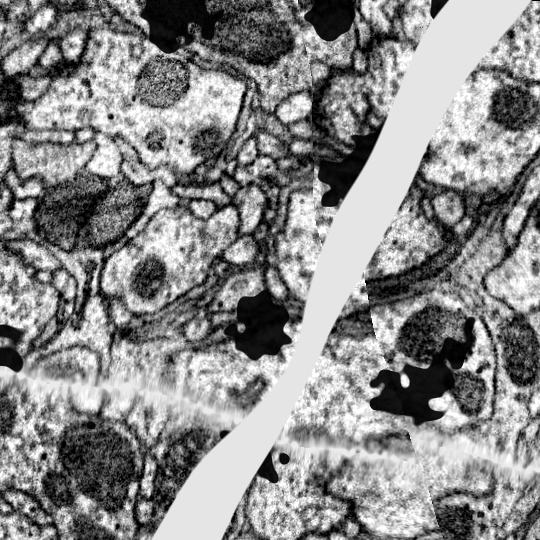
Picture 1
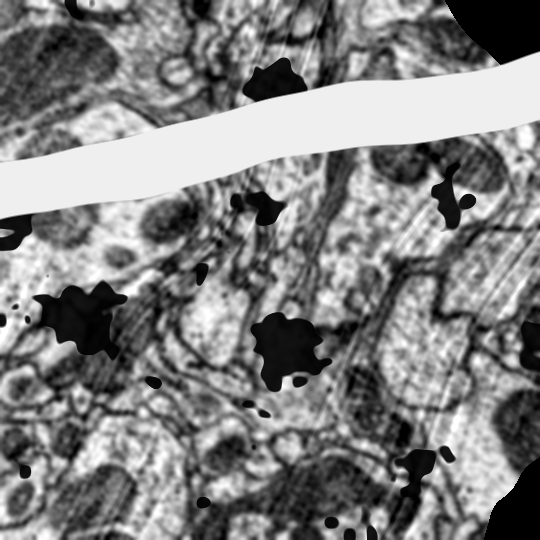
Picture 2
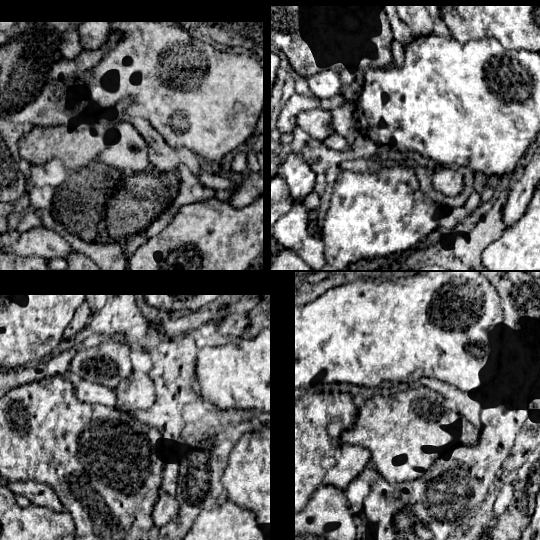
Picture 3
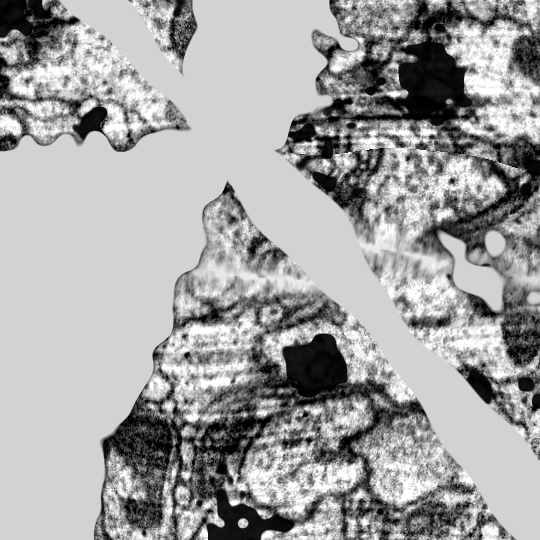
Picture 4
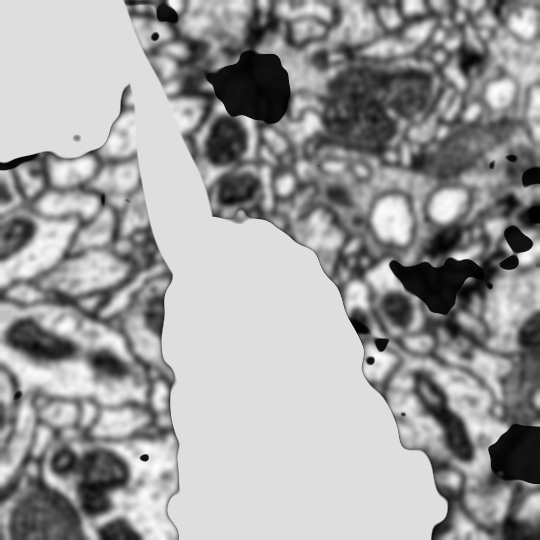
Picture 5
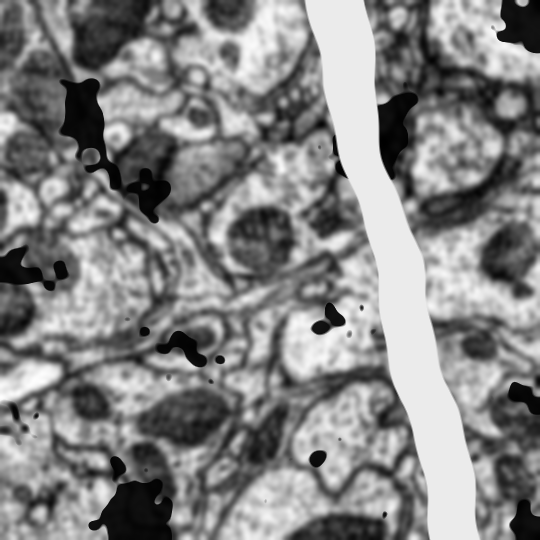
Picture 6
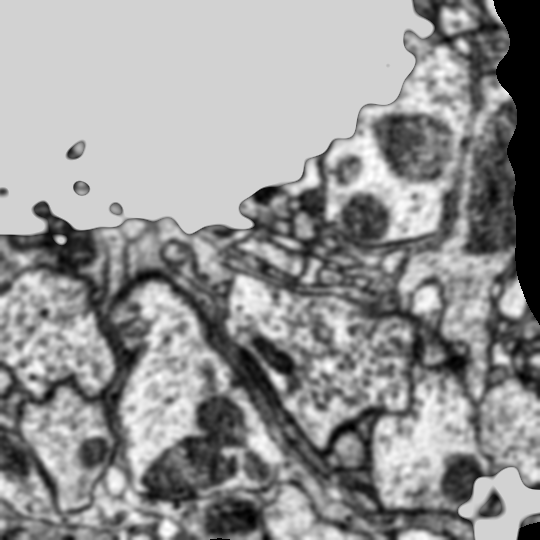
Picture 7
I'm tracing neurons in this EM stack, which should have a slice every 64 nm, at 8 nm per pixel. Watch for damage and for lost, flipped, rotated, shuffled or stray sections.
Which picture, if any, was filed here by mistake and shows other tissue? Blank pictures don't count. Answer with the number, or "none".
5

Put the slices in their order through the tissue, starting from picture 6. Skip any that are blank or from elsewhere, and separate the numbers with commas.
6, 3, 1, 4, 2, 7

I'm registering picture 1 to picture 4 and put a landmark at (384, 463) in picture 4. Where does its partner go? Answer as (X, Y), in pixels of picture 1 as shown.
(373, 498)

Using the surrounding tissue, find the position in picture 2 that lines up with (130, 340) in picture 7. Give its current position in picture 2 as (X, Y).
(382, 273)

